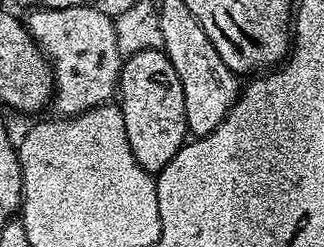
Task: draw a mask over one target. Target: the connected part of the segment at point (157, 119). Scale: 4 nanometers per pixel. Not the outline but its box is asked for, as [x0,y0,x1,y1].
[118,48,189,173]

